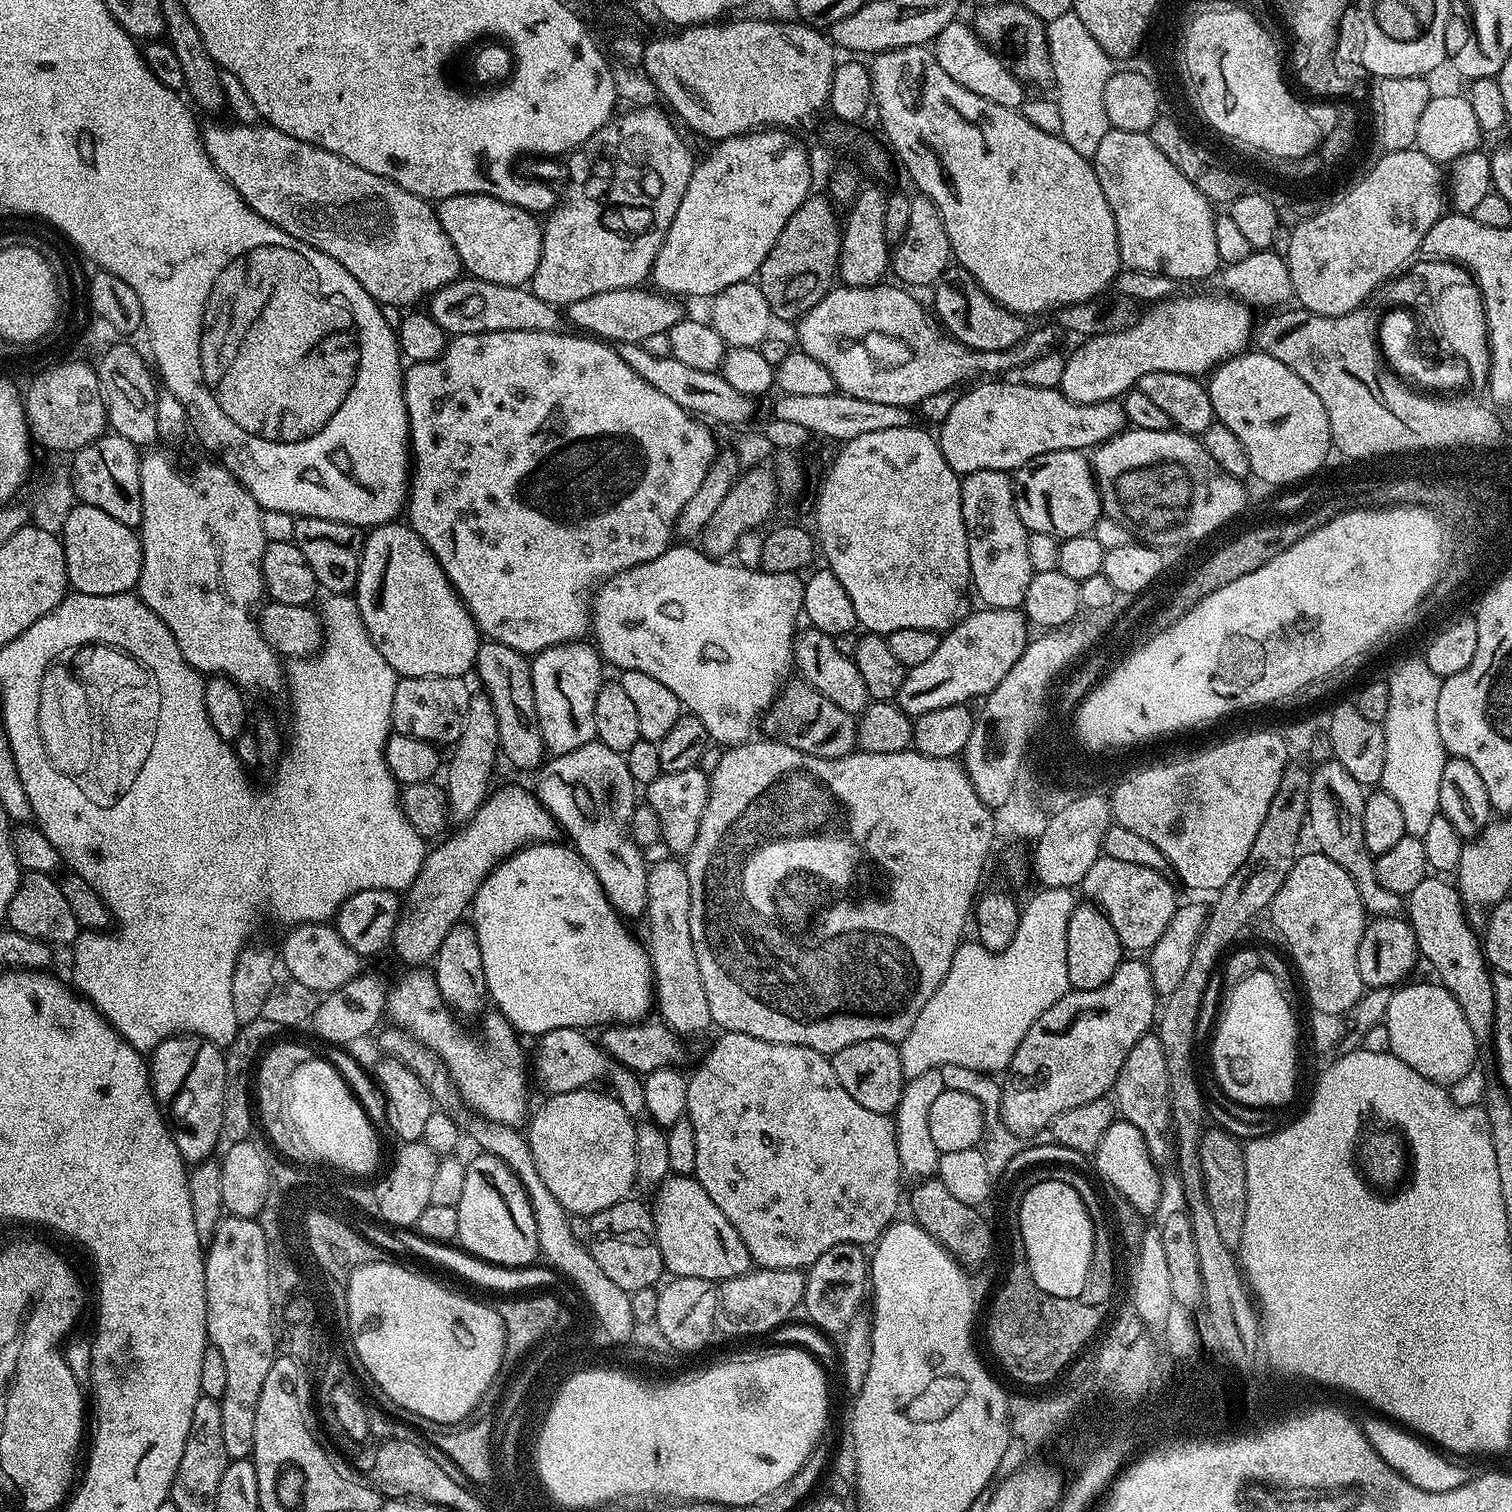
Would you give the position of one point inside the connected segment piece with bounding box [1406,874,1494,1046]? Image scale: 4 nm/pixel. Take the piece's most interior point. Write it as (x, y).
(1445, 937)

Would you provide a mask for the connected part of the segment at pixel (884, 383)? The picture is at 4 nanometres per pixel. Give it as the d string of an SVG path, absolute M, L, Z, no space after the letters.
M881 282L861 288L834 286L824 295L822 302L818 302L818 306L814 306L806 315L801 316L795 325L796 336L800 339L799 351L810 354L810 358L822 362L822 366L830 370L830 378L834 378L837 389L846 396L862 398L866 402L887 402L890 406L903 408L918 406L923 400L930 398L930 394L951 392L977 378L1003 377L1005 375L1003 372L1008 372L1011 368L1019 370L1025 364L1037 360L1039 356L1044 356L1057 347L1057 329L1052 327L1053 329L1040 328L1037 332L1029 331L1023 342L1010 350L975 352L973 348L967 348L965 344L960 344L941 331L934 323L933 317L929 313L929 317L924 313L923 306L911 296L913 293L907 287L888 283Z

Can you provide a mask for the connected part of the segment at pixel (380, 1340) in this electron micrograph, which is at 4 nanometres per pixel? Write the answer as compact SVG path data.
M364 1264L360 1268L355 1268L349 1274L348 1282L348 1330L352 1336L353 1353L355 1358L360 1359L362 1367L368 1371L368 1376L408 1414L422 1414L422 1418L430 1418L439 1424L458 1424L473 1415L480 1404L480 1399L484 1396L484 1391L492 1384L492 1379L500 1372L500 1366L504 1361L504 1324L503 1319L496 1312L495 1307L490 1303L483 1304L480 1300L471 1300L468 1296L459 1296L456 1292L451 1292L448 1288L443 1288L436 1280L431 1280L428 1276L419 1276L416 1272L411 1272L408 1268L403 1268L400 1264Z

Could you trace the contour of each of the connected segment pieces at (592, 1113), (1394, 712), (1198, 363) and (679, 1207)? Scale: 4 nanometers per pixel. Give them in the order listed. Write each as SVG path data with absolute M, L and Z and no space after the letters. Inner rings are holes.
M582 1087L580 1089L570 1090L569 1093L558 1093L549 1095L544 1101L545 1104L540 1109L531 1113L530 1119L527 1121L526 1139L530 1146L530 1154L534 1154L534 1166L538 1168L538 1175L542 1178L542 1182L546 1184L547 1189L554 1194L554 1197L561 1203L565 1211L573 1217L581 1216L587 1218L598 1214L598 1210L606 1210L606 1206L614 1206L618 1202L629 1199L633 1195L636 1188L636 1167L634 1166L634 1138L636 1137L637 1121L632 1119L630 1114L626 1114L626 1110L622 1108L616 1097L607 1091L595 1092L595 1087Z
M1404 658L1387 677L1390 710L1382 721L1386 738L1386 767L1382 769L1379 787L1402 810L1406 833L1422 837L1434 816L1440 814L1438 789L1442 786L1442 770L1449 757L1438 734L1438 694L1442 679L1423 658Z
M1177 294L1171 300L1159 300L1147 309L1126 330L1114 334L1089 336L1064 361L1062 382L1059 390L1070 402L1079 404L1097 404L1107 400L1123 397L1124 393L1135 389L1140 383L1142 374L1151 372L1169 372L1170 374L1186 374L1197 378L1204 378L1225 360L1239 356L1249 347L1254 336L1254 315L1249 305L1233 300L1223 294L1212 296L1183 296Z
M669 1175L655 1189L656 1204L651 1205L652 1221L656 1227L658 1246L662 1250L664 1267L673 1277L702 1278L719 1282L738 1278L753 1267L752 1255L746 1250L746 1242L738 1238L734 1226L714 1206L714 1198L702 1190L692 1176Z

